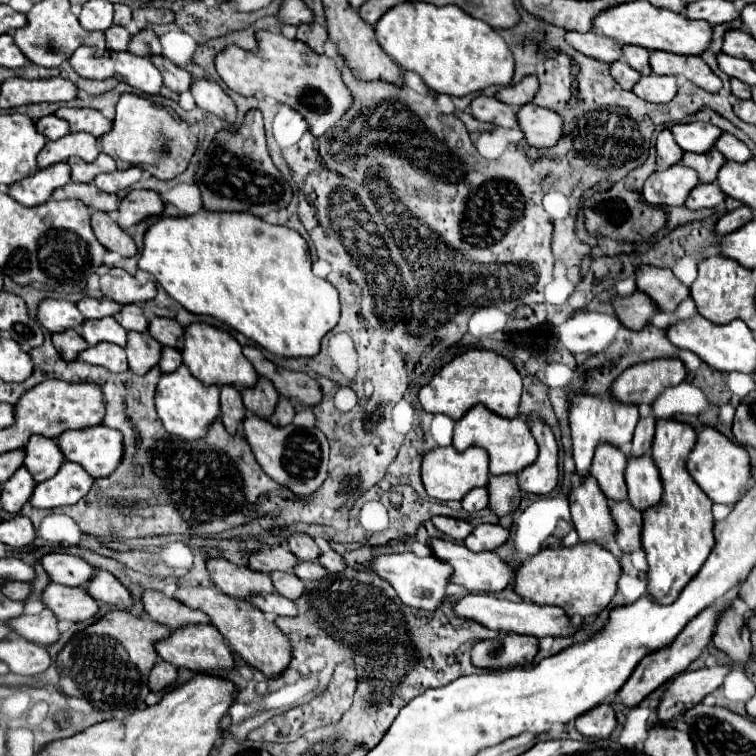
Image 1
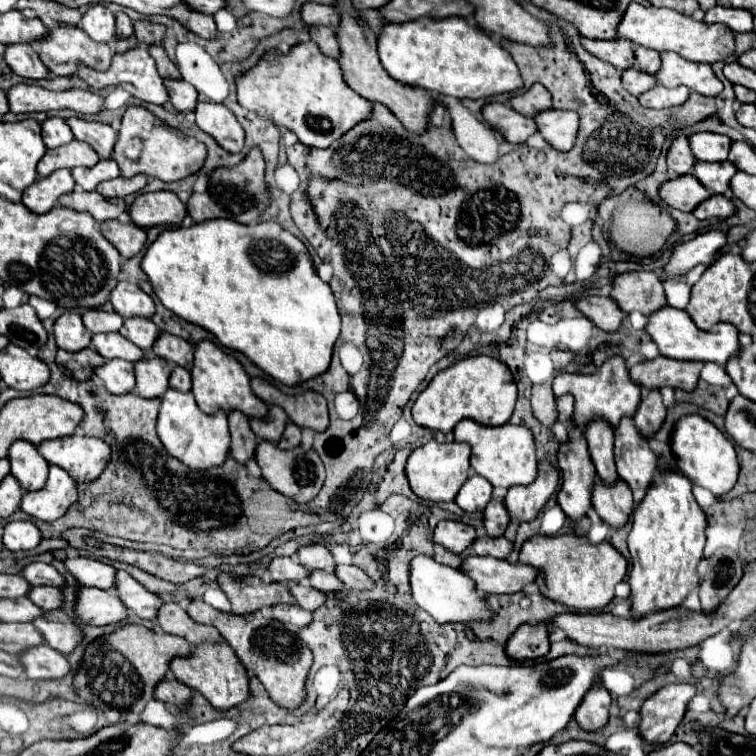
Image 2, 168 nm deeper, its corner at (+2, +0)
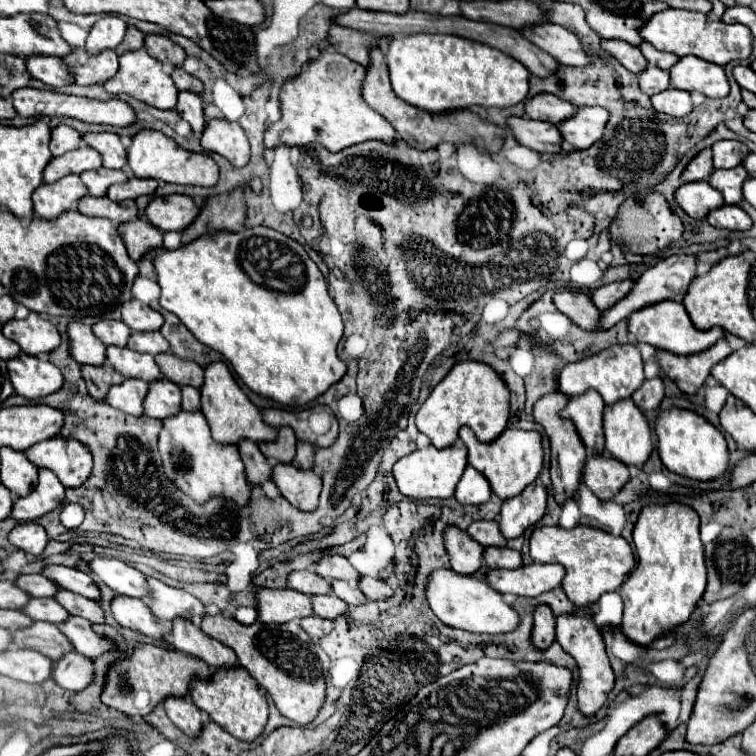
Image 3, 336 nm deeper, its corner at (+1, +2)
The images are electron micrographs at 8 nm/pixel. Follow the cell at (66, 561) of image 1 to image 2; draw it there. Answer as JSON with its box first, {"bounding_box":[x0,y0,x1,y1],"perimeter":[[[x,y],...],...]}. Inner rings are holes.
{"bounding_box":[64,556,116,590],"perimeter":[[[78,556],[78,558],[66,558],[64,566],[82,586],[94,586],[102,590],[108,590],[114,586],[116,570],[110,564]]]}

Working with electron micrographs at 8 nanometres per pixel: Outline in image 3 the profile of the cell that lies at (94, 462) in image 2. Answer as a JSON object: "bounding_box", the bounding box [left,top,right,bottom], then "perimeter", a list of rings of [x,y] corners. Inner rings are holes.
{"bounding_box":[25,436,93,488],"perimeter":[[[55,436],[25,450],[25,456],[37,468],[51,470],[65,488],[79,488],[91,474],[93,460],[83,444]]]}

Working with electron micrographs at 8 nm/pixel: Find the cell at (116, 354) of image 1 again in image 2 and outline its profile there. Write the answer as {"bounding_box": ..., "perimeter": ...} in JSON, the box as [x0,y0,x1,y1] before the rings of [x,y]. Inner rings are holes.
{"bounding_box":[94,358,134,394],"perimeter":[[[122,358],[106,360],[102,366],[94,368],[94,374],[112,394],[124,394],[124,390],[134,390],[134,366]]]}

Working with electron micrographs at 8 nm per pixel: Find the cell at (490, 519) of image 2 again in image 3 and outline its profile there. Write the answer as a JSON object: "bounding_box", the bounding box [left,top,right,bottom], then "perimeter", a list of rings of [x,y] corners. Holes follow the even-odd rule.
{"bounding_box":[467,520,507,548],"perimeter":[[[479,520],[479,522],[473,522],[469,528],[467,528],[467,534],[477,540],[481,546],[489,548],[489,546],[499,546],[499,548],[505,548],[507,546],[507,540],[501,536],[499,528],[497,528],[497,522],[495,520]]]}

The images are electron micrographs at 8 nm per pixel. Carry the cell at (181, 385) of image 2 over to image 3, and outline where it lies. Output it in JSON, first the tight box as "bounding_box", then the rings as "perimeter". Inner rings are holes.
{"bounding_box":[181,386,201,412],"perimeter":[[[183,386],[181,394],[183,394],[183,410],[187,410],[187,412],[199,412],[201,410],[201,394],[199,394],[199,390]]]}

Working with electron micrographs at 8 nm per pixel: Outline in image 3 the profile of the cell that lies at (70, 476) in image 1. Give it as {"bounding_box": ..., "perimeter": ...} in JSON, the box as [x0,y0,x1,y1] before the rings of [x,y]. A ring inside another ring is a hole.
{"bounding_box":[11,470,65,522],"perimeter":[[[39,470],[39,478],[31,494],[17,498],[13,502],[11,518],[15,518],[17,522],[37,520],[43,514],[61,506],[63,496],[65,496],[65,486],[59,482],[59,478],[51,470]]]}

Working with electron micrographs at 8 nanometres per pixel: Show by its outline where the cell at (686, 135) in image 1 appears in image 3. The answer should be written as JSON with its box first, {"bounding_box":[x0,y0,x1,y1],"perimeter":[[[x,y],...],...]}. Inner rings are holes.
{"bounding_box":[713,140,749,168],"perimeter":[[[721,140],[713,144],[713,160],[715,168],[735,168],[743,164],[745,156],[749,154],[747,146],[737,140]]]}

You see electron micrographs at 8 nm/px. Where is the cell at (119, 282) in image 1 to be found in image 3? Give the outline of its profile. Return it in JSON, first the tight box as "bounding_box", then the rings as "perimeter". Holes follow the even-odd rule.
{"bounding_box":[123,300,163,332],"perimeter":[[[131,300],[129,304],[123,304],[123,322],[133,330],[133,332],[155,332],[163,326],[163,316],[149,308],[147,304],[139,300]]]}

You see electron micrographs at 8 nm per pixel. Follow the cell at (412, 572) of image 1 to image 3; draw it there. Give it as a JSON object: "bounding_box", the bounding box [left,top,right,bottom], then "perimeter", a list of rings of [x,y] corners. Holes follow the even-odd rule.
{"bounding_box":[427,570,519,634],"perimeter":[[[435,570],[427,582],[427,600],[435,616],[451,626],[473,634],[505,634],[519,626],[519,614],[503,602],[503,596],[475,576],[459,576],[453,570]]]}

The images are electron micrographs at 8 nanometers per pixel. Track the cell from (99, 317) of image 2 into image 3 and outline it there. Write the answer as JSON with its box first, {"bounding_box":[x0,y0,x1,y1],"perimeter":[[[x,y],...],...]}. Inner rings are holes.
{"bounding_box":[93,320,131,348],"perimeter":[[[101,320],[93,326],[93,332],[105,346],[119,346],[119,348],[125,348],[131,336],[131,328],[127,328],[127,324],[117,320]]]}

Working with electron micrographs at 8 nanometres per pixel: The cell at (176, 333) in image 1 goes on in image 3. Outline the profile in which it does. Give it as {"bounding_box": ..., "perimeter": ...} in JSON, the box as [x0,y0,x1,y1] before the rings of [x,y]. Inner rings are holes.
{"bounding_box":[155,352,205,388],"perimeter":[[[167,352],[167,356],[157,356],[155,362],[161,368],[163,376],[177,386],[201,388],[203,382],[205,382],[203,368],[197,366],[195,362],[191,362],[191,360],[181,360],[175,354]]]}

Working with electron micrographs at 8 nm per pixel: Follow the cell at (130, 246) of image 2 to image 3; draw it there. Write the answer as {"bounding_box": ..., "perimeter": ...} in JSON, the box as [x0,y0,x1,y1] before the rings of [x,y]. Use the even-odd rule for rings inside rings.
{"bounding_box":[119,220,163,262],"perimeter":[[[131,220],[127,224],[121,224],[119,234],[123,236],[129,256],[135,262],[139,262],[149,250],[163,248],[163,232],[143,220]]]}

